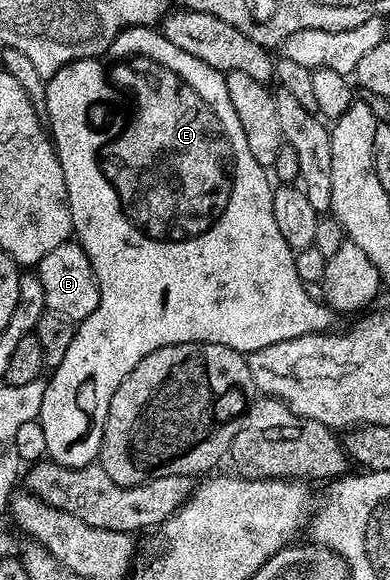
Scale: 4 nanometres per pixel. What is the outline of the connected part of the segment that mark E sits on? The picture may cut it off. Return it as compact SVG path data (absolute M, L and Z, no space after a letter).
M152 26L125 28L102 55L75 60L73 64L62 66L62 70L47 77L44 112L46 128L56 146L56 157L60 159L62 174L66 178L72 230L82 250L86 250L86 258L90 258L90 266L94 270L100 291L94 314L76 324L74 342L70 342L66 349L66 358L62 358L59 366L51 369L49 376L52 377L47 377L44 385L38 419L42 434L46 434L47 459L53 464L81 468L99 457L114 390L122 386L126 374L130 374L130 370L134 370L134 366L138 366L138 362L142 362L146 354L154 354L154 350L162 350L162 346L217 344L247 354L266 346L274 346L278 342L286 342L290 338L309 336L311 332L326 332L333 327L332 309L327 304L310 298L303 282L298 278L294 250L282 238L275 222L273 181L266 169L258 166L254 154L250 154L250 145L246 142L246 134L242 134L242 122L238 122L238 114L234 114L224 78L225 73L206 66L206 62L194 58L194 54L186 54L186 50L178 50L174 42L164 37L163 31Z

